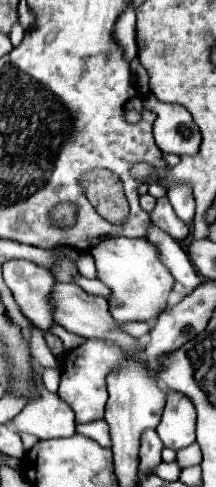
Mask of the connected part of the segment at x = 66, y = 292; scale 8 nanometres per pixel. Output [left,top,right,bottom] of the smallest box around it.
[49,283,139,353]

